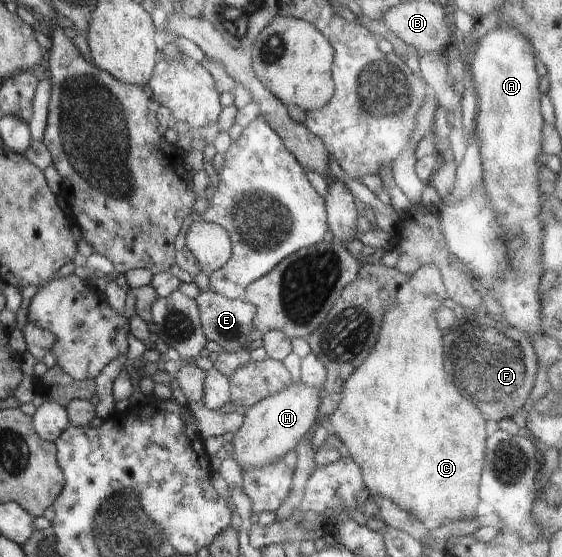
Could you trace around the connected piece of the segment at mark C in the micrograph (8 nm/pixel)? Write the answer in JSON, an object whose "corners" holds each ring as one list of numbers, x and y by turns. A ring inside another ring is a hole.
{"corners":[[436,264,424,265,420,267,406,283,399,285,396,295,396,307,390,309,384,315,384,325,380,331,380,339,376,343,376,349,370,353,370,357,352,372,352,375,344,381,343,389,337,397,339,403,336,410,330,414,325,421,330,426,330,432,335,434,344,445,344,451,352,457,354,461,358,461,358,465,364,471,364,483,370,491,370,495,378,495,378,497,386,497,390,501,394,501,400,509,412,513,412,517,421,522,425,527,442,526,444,521,452,522,456,520,470,520,477,517,478,503,478,483,480,483,480,473,482,473,482,465,484,465,484,439,486,439,486,431,484,431,484,419,480,415,480,411,466,401,460,391,454,387,454,383,450,379,446,379,446,371,444,371,444,361,442,361,442,331,436,327,434,321,434,309,438,305,442,305,448,295,444,287,444,281,438,266]]}

